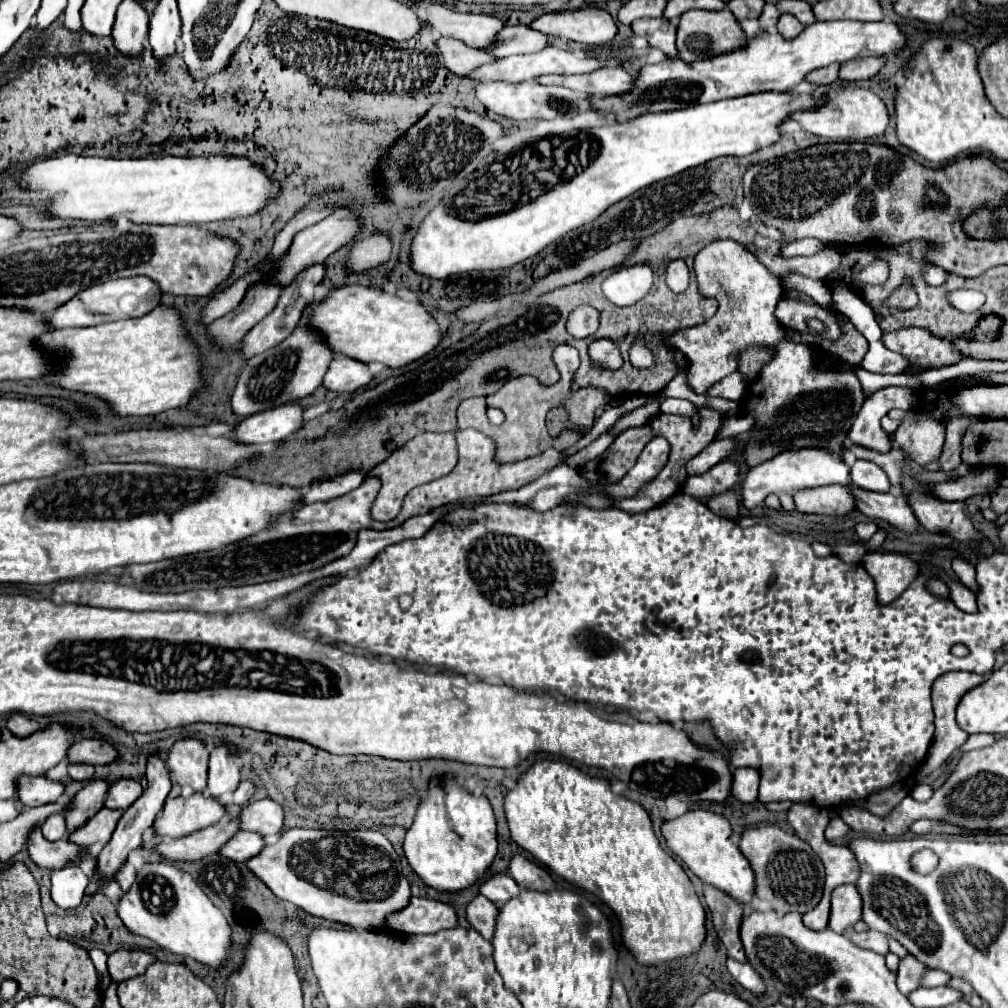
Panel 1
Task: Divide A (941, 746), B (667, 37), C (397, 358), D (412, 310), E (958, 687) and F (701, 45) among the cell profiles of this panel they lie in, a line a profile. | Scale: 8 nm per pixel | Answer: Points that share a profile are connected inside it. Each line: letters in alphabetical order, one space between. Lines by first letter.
A E
B
C D
F

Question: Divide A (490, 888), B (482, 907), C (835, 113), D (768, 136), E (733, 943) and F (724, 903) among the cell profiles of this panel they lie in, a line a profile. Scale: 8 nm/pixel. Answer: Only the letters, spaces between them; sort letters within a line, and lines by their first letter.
A
B
C
D
E F

